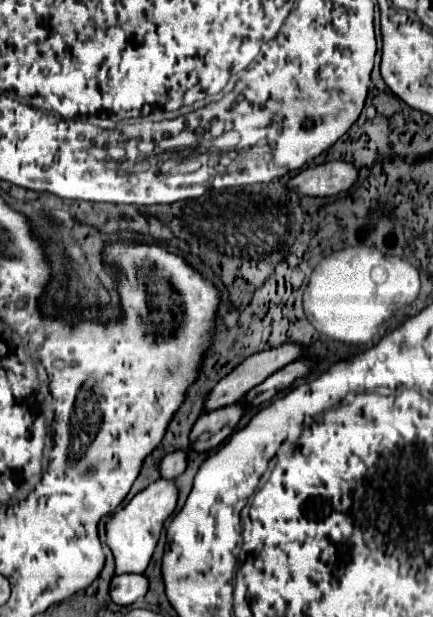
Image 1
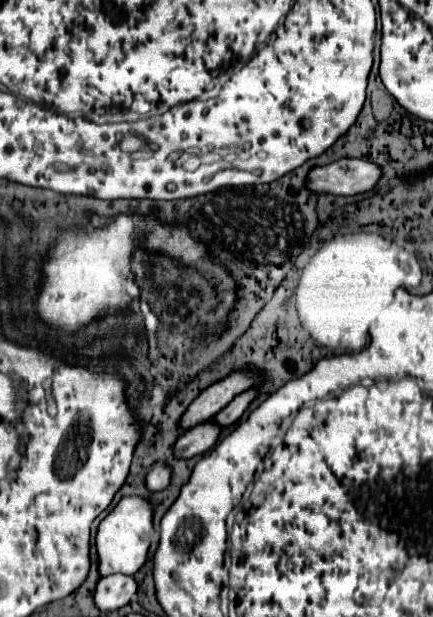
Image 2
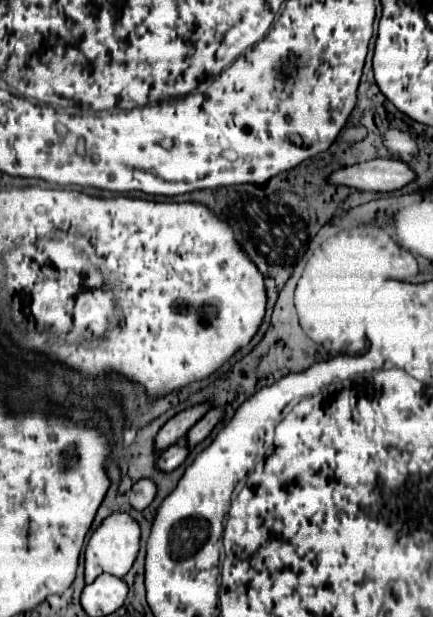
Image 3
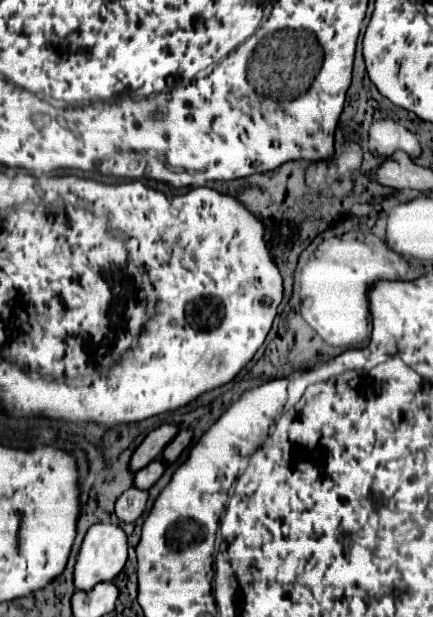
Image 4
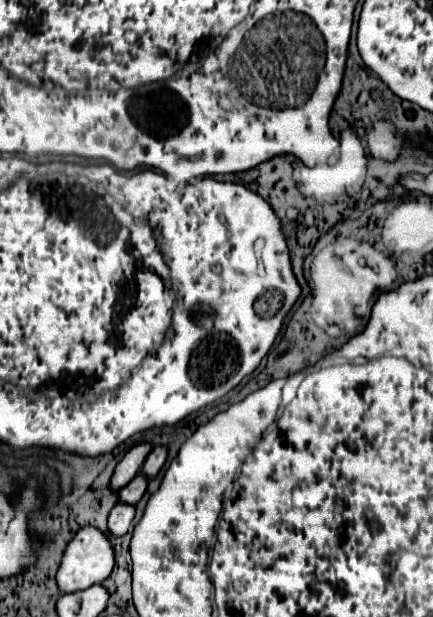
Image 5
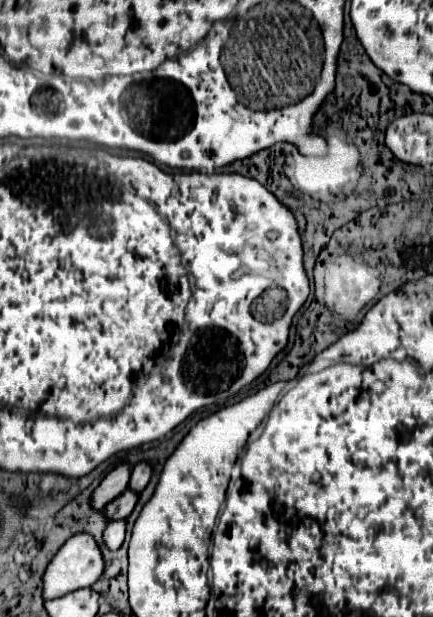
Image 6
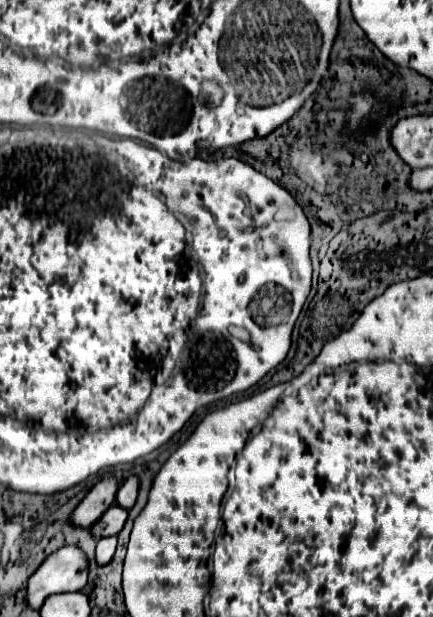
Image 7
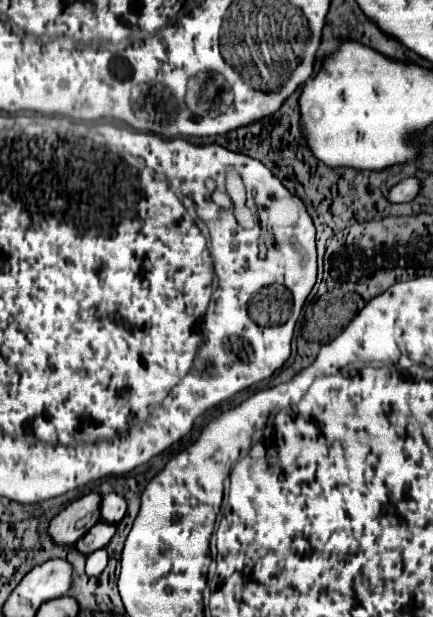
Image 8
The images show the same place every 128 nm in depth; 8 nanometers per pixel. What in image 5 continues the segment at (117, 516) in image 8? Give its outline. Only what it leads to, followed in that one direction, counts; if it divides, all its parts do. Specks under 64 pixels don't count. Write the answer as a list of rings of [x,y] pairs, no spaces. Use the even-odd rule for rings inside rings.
[[[158,446],[158,448],[152,448],[152,452],[148,454],[148,458],[146,458],[146,462],[142,464],[142,474],[150,480],[150,478],[154,478],[158,472],[160,472],[160,468],[164,466],[164,460],[166,460],[166,448],[164,446]]]

